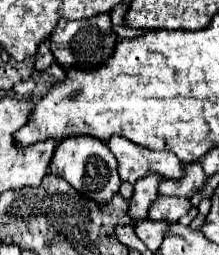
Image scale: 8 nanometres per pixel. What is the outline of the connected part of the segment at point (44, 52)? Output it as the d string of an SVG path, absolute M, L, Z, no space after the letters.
M44 41L44 43L40 43L38 53L36 53L36 69L38 69L38 71L44 71L44 69L50 67L50 63L54 63L54 57L50 55L50 45L48 45L48 41Z

